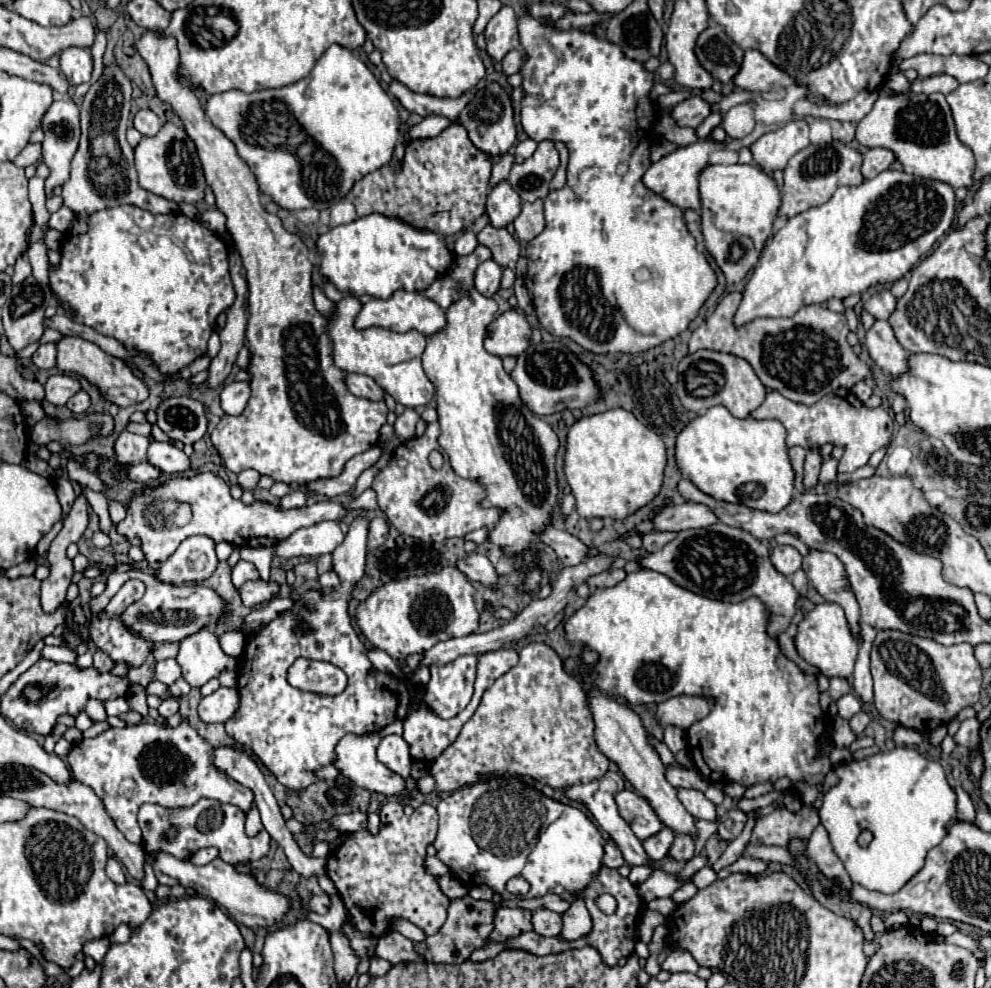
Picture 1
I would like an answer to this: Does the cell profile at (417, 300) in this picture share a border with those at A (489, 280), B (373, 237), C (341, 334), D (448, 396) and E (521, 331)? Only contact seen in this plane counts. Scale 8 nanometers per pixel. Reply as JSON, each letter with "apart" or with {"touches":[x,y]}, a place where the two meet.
{"A":"apart","B":{"touches":[394,291]},"C":{"touches":[382,327]},"D":{"touches":[442,327]},"E":"apart"}

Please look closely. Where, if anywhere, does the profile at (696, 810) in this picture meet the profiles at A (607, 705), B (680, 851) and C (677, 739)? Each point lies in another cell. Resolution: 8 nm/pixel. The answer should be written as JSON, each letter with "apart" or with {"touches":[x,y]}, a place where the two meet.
{"A":{"touches":[684,806]},"B":"apart","C":"apart"}

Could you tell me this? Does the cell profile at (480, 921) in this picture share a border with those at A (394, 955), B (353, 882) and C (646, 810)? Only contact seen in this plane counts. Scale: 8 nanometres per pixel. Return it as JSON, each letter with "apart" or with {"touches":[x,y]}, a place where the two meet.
{"A":{"touches":[416,952]},"B":{"touches":[443,922]},"C":"apart"}

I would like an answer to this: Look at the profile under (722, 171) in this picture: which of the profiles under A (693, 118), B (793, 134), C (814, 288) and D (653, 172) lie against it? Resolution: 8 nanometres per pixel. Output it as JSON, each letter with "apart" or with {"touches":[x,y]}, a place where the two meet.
{"A":"apart","B":{"touches":[762,169]},"C":{"touches":[763,248]},"D":{"touches":[698,187]}}

